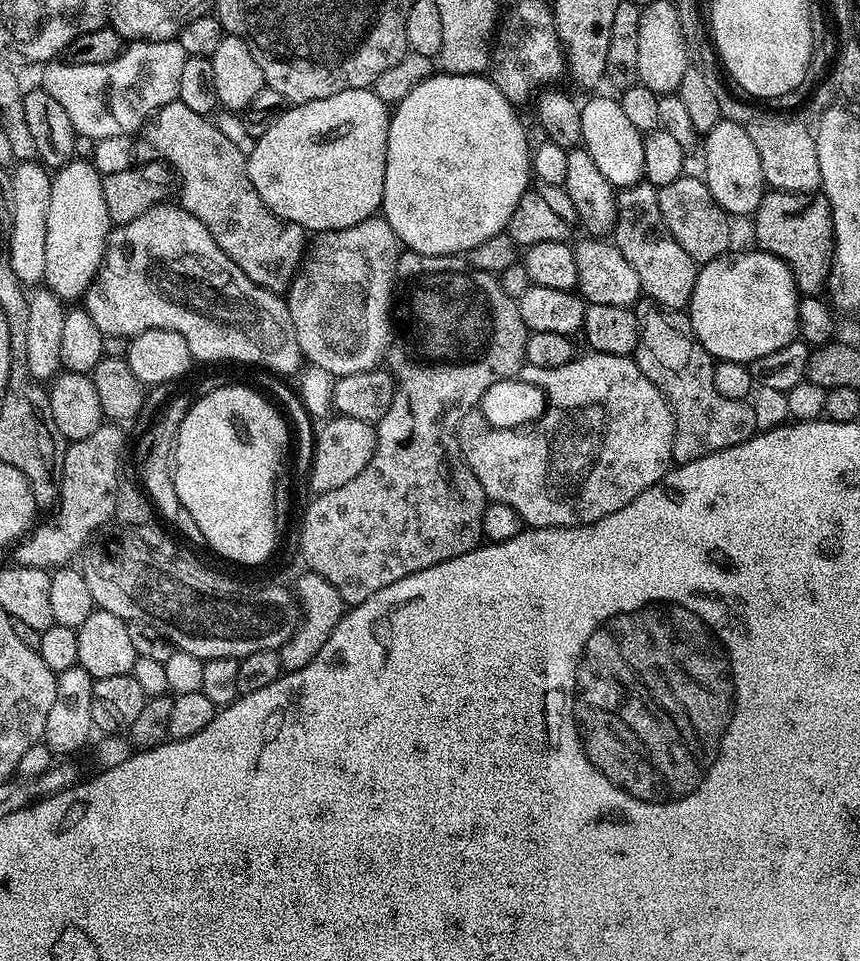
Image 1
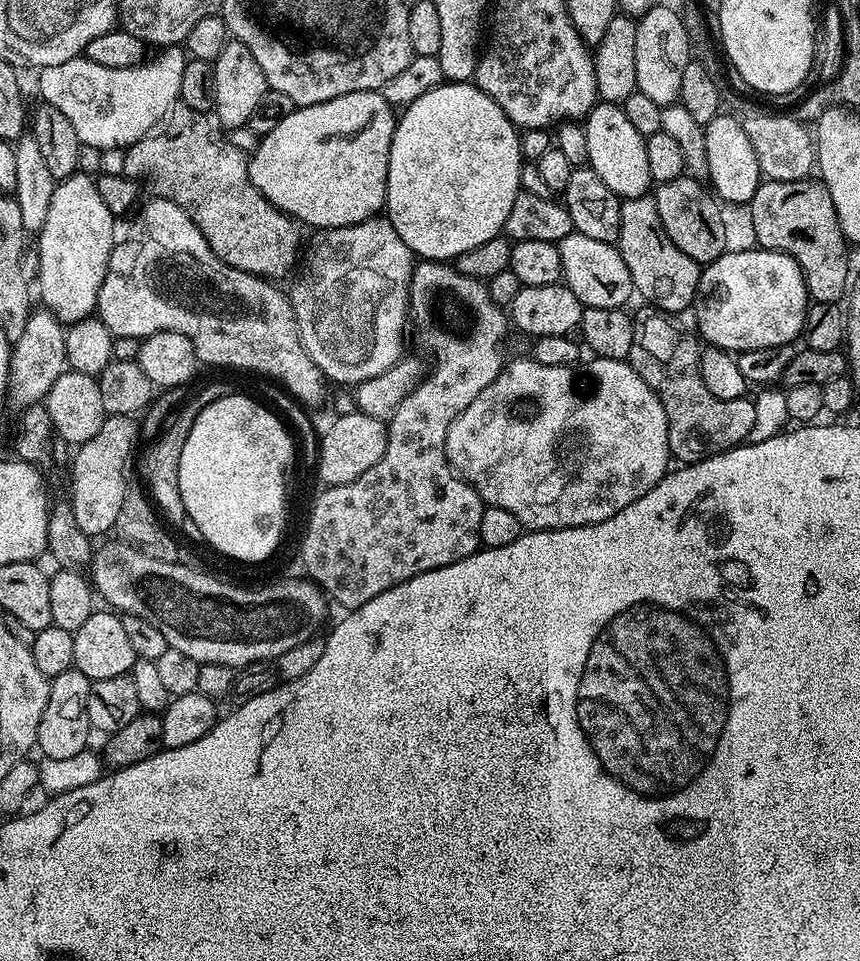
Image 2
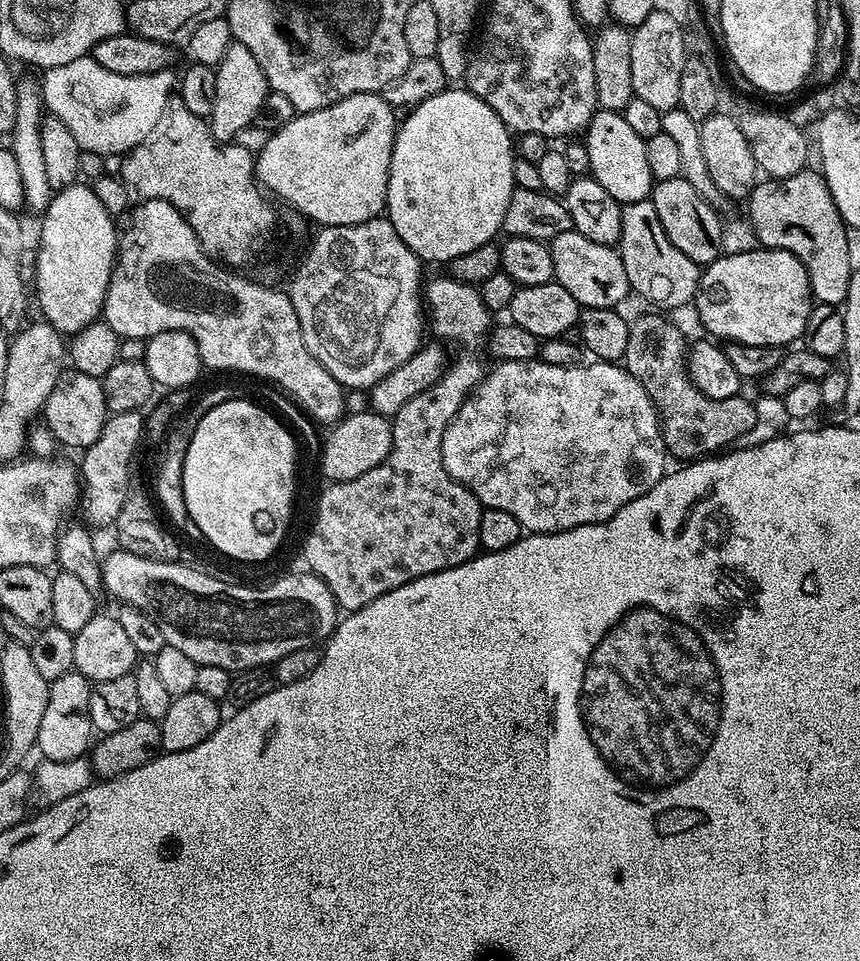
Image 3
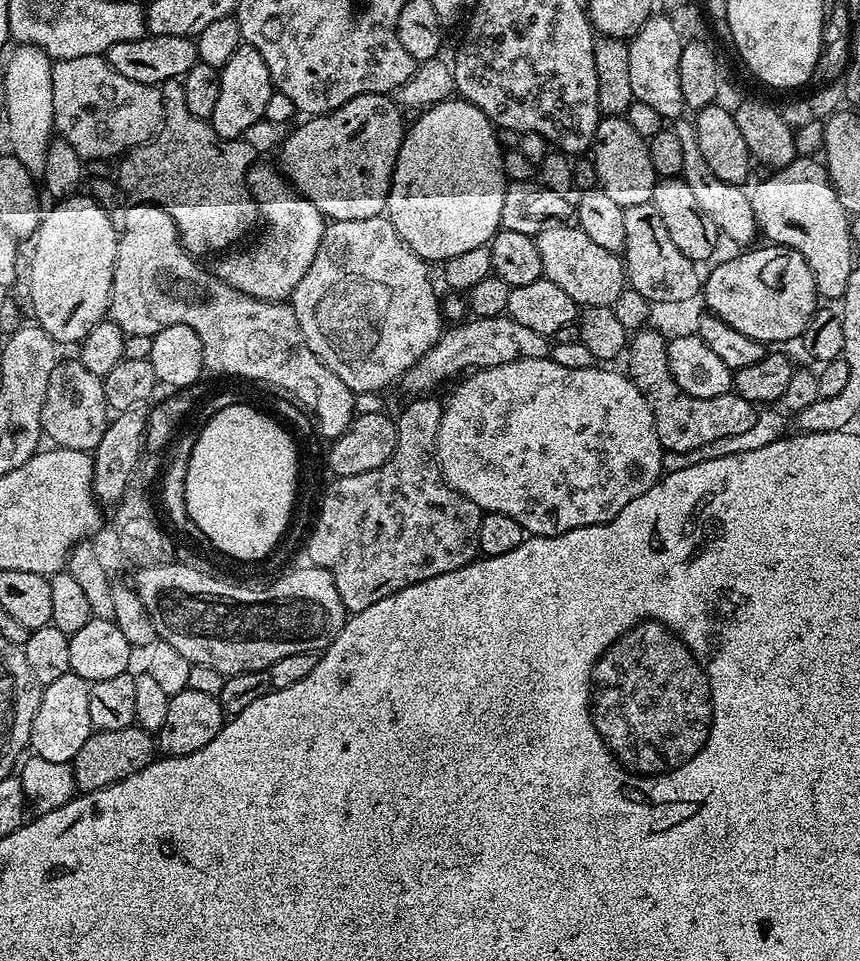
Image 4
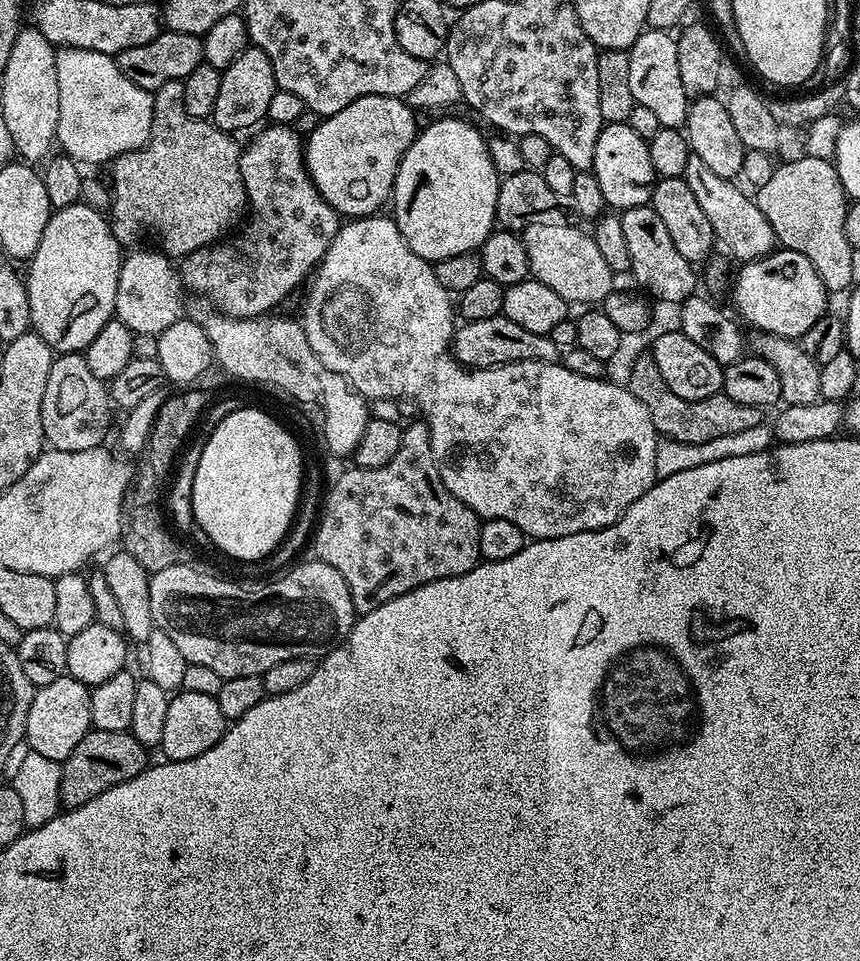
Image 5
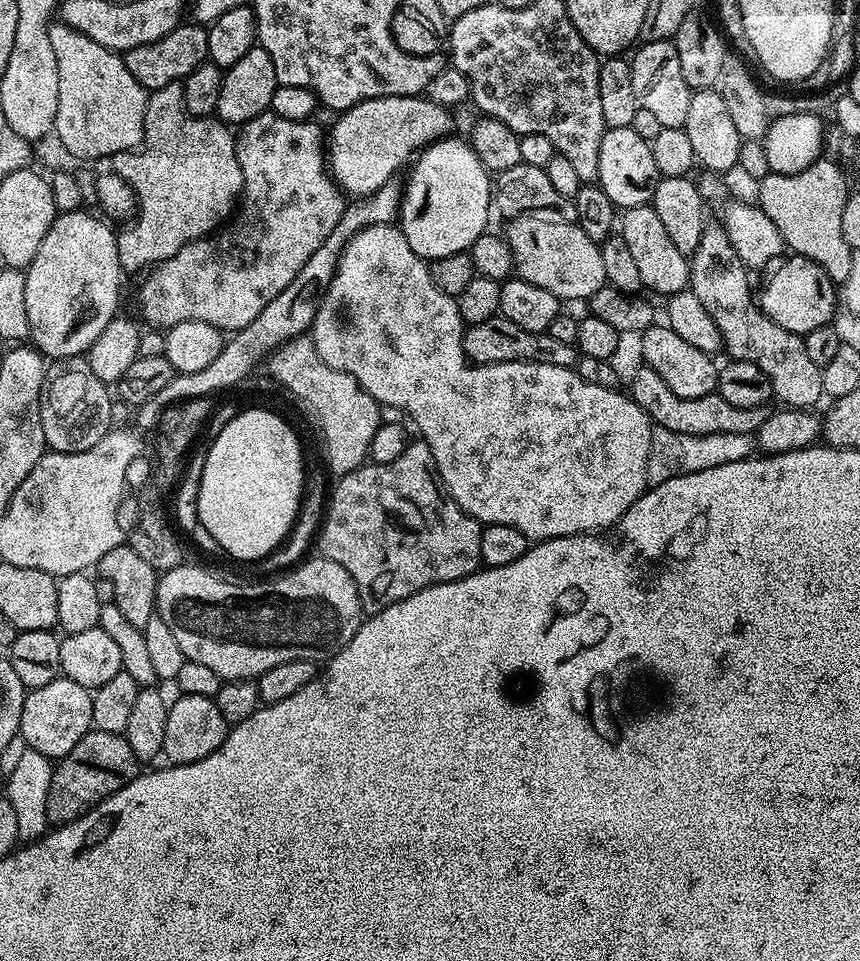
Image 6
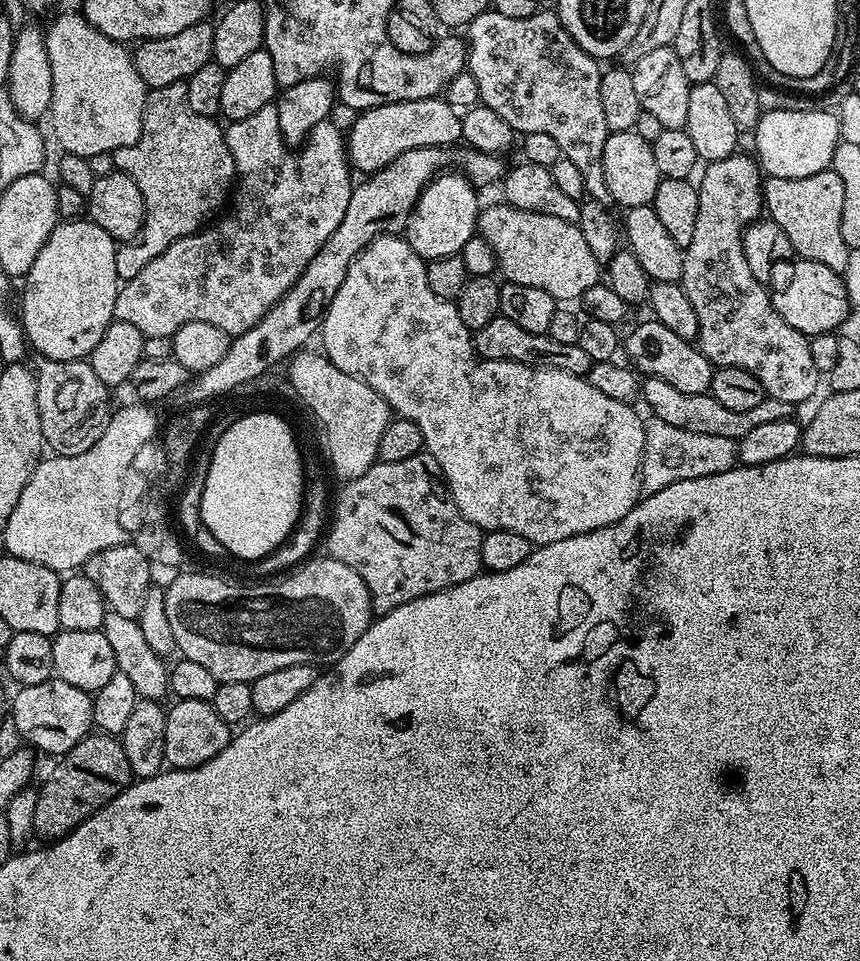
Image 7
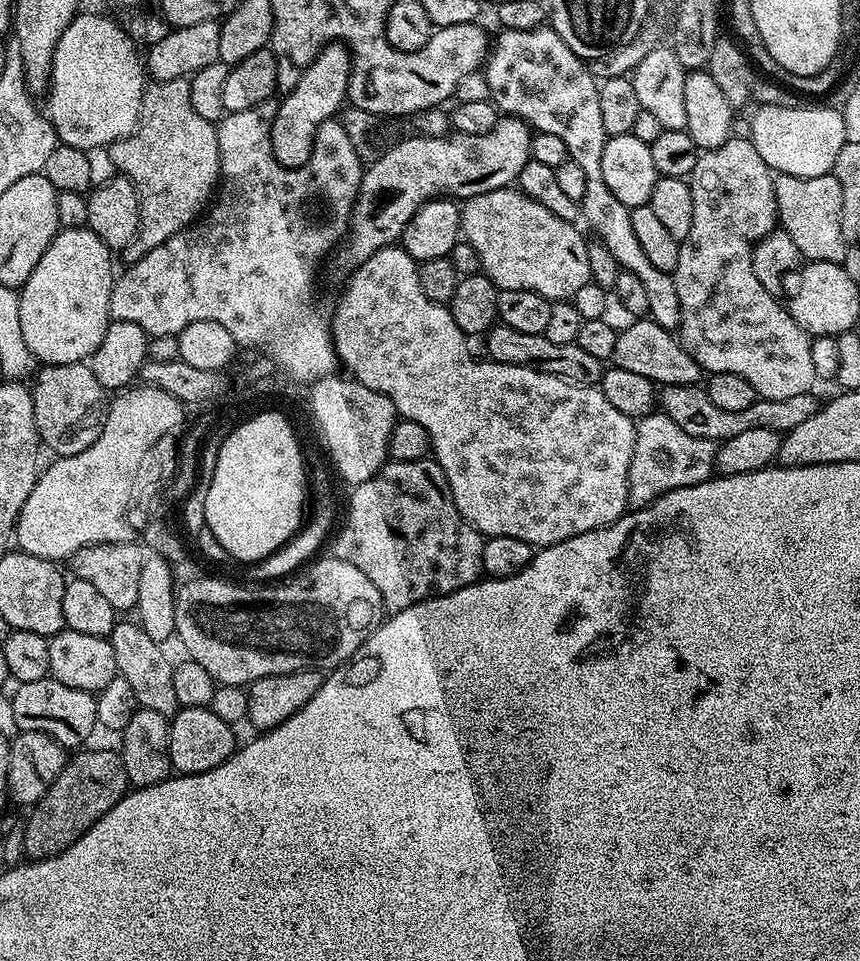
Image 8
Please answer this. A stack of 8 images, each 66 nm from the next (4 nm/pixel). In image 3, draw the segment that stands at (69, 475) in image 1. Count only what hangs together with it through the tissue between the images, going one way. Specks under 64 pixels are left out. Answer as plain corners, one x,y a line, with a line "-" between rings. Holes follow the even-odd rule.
139,411
114,412
104,421
102,434
98,434
98,442
83,449
81,456
84,457
78,460
78,475
82,485
78,508
79,511
84,511
82,520
85,525
93,529
104,528
107,524
108,527
115,525
126,499
132,459
136,456
136,447
142,444
143,435
144,416

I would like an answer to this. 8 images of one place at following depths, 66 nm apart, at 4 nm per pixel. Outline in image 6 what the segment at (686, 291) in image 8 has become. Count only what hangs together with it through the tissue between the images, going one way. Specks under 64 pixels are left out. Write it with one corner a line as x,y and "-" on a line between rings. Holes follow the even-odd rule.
709,223
701,234
698,248
694,250
688,261
688,288
694,294
694,298
698,298
702,306
706,306
710,318
714,318
714,326
718,326
722,334
723,351
729,352
727,355
731,359
754,362
754,366
758,366
758,370
762,370
762,374
770,378
772,395
777,401
781,400
779,402
781,405
789,408
811,409
816,406
812,404
818,403
824,396
821,365
815,364
810,359
810,354
806,354
803,336
797,332
782,330
782,326
778,326
766,313
760,311
760,305
754,295
754,288
752,292
752,284
748,281
748,276
750,276
749,269
744,267
738,254
734,254
734,246
730,246
730,238
724,227
719,223
717,225

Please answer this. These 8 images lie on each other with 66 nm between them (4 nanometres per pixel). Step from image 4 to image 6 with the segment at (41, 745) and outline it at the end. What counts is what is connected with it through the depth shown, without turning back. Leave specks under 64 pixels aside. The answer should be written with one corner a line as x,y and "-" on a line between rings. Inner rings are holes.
58,678
54,682
46,682
46,686
31,689
22,702
22,718
20,719
19,739
25,740
27,747
49,758
61,758
70,754
80,739
92,728
92,692
78,686
78,682

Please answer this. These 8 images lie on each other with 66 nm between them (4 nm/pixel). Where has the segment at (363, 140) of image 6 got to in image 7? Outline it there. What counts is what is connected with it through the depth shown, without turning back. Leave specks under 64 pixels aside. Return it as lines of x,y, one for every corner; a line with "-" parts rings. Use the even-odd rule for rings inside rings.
440,96
414,102
390,102
367,108
355,117
352,129
346,132
346,147
351,167
357,173
371,174
382,170
394,158
416,147
456,146
461,143
461,113

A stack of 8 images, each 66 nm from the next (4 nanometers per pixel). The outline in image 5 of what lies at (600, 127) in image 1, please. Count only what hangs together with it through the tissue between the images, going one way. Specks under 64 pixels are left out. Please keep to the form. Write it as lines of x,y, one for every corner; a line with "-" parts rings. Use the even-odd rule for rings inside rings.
629,123
605,124
601,128
590,170
598,178
598,186
602,186
605,205
612,207
613,204
616,210
649,203
658,180
657,172
651,164
649,141
639,137

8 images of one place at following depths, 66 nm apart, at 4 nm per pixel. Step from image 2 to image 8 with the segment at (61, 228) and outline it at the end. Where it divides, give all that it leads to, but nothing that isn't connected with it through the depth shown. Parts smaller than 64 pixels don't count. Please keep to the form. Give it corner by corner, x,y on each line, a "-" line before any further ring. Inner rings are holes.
85,226
57,232
38,266
34,266
34,274
30,274
18,293
23,337
41,365
78,364
87,361
92,352
98,350
98,342
102,342
102,334
106,334
110,323
110,294
114,283
112,258
113,253
101,238

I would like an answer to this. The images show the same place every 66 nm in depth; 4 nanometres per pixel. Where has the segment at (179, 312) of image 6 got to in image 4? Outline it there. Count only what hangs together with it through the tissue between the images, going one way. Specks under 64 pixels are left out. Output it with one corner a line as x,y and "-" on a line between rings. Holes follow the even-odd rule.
256,162
248,169
248,188
256,200
256,211
262,221
260,237
241,252
225,251
217,259
221,260
214,265
214,271
222,282
244,295
250,295
254,299
284,302
291,297
298,282
302,282
302,274
310,270
314,254
318,254
326,217
318,210
318,206
314,206
314,202
301,196
292,187
275,163
272,164

